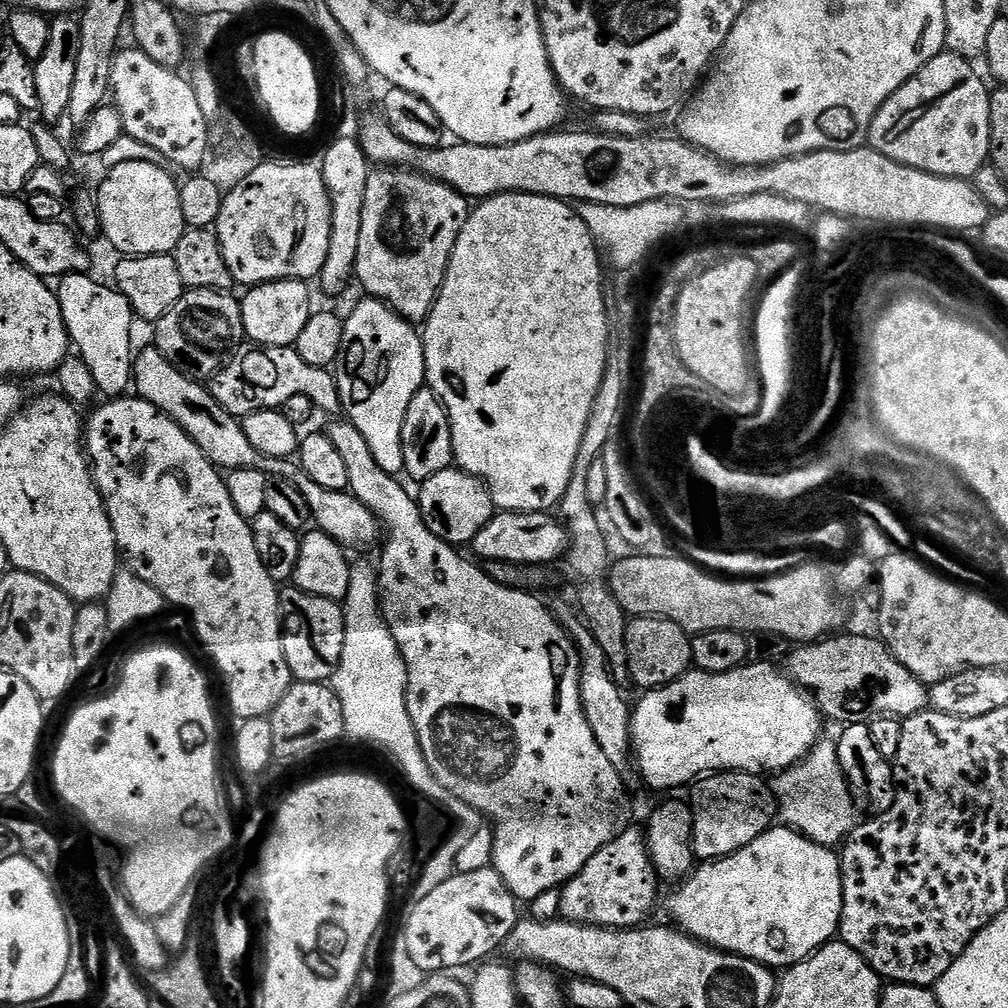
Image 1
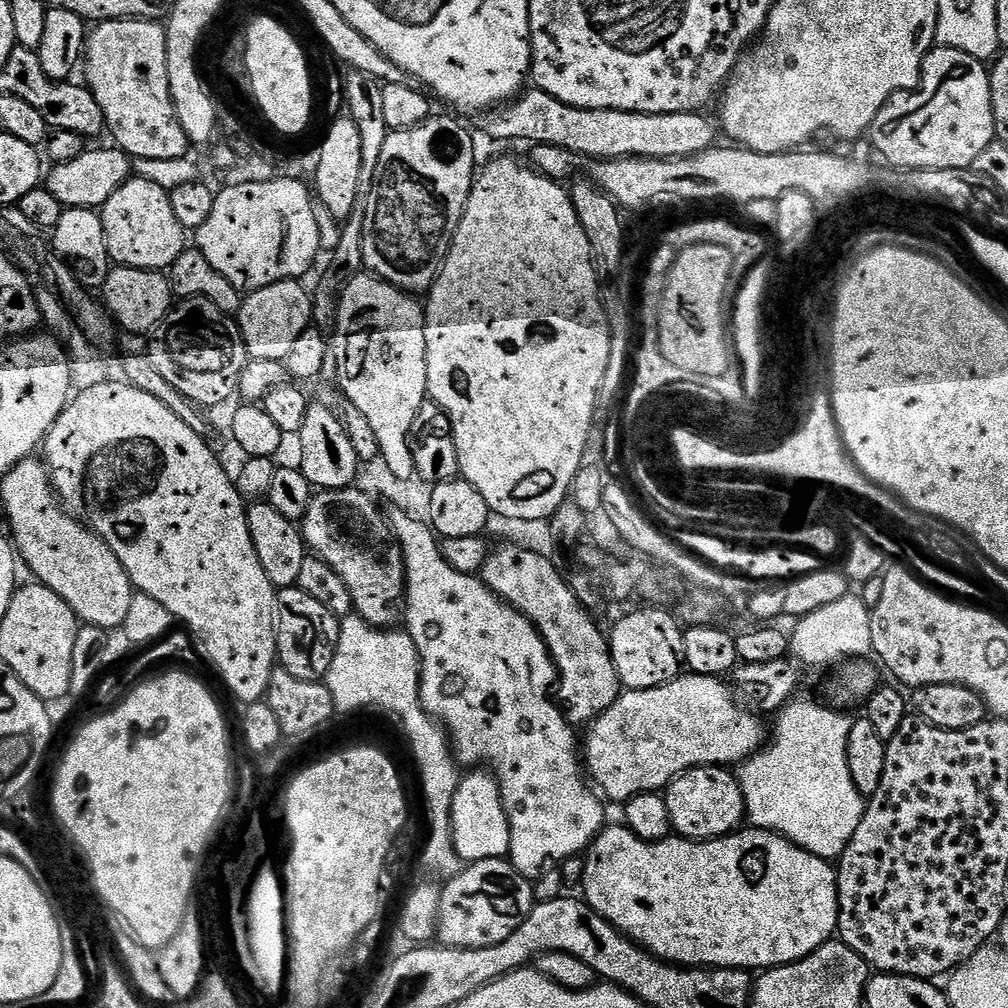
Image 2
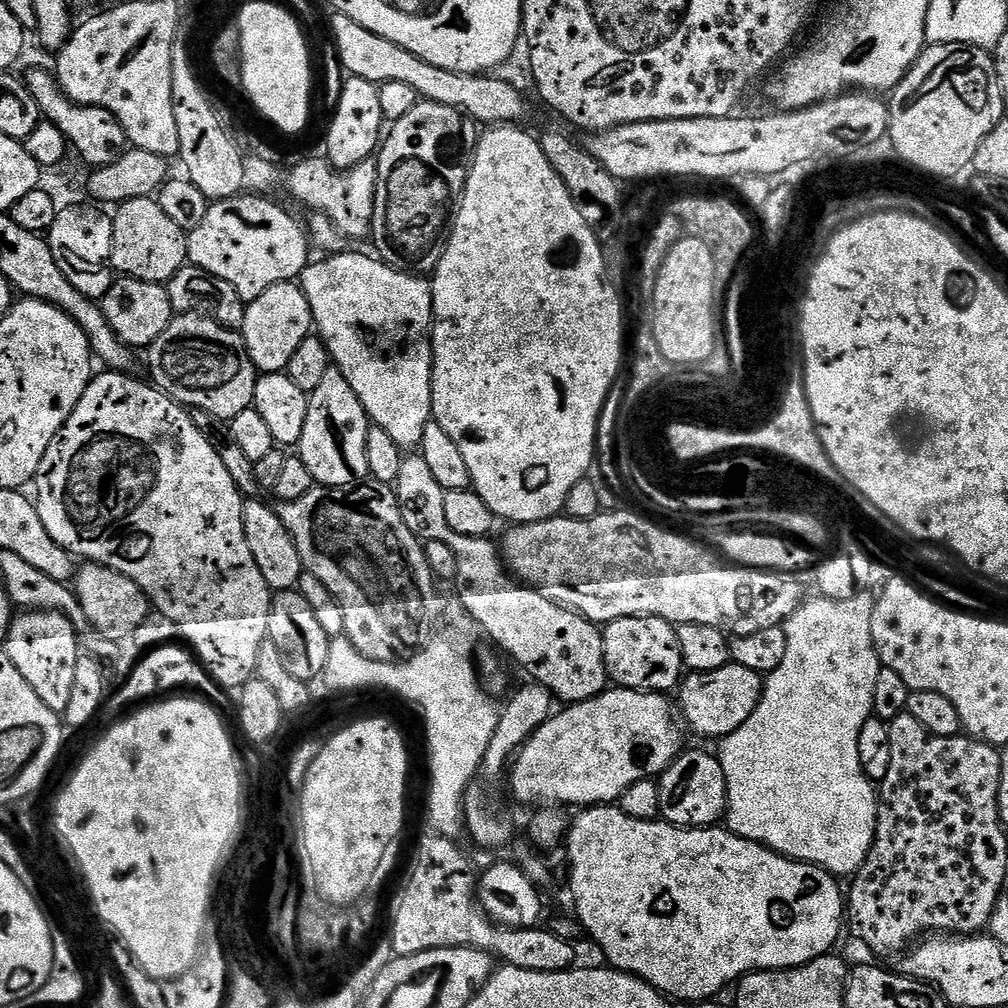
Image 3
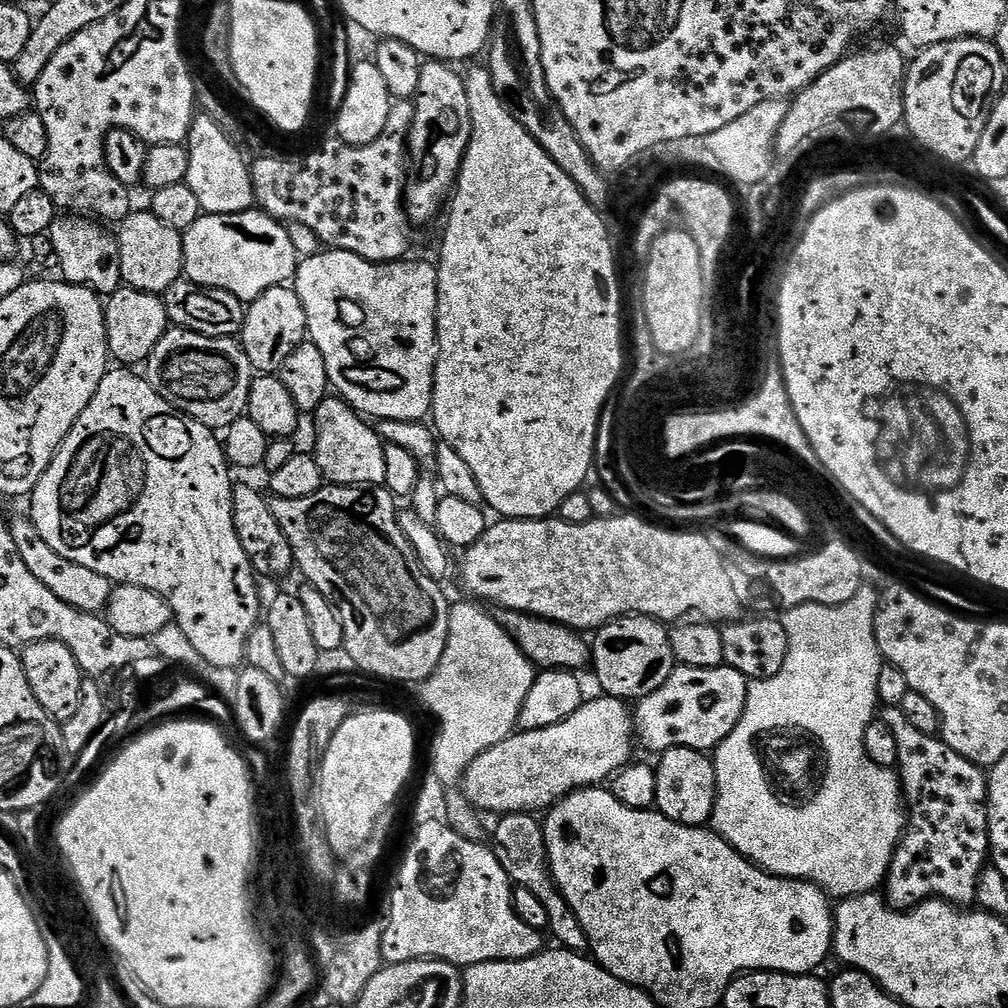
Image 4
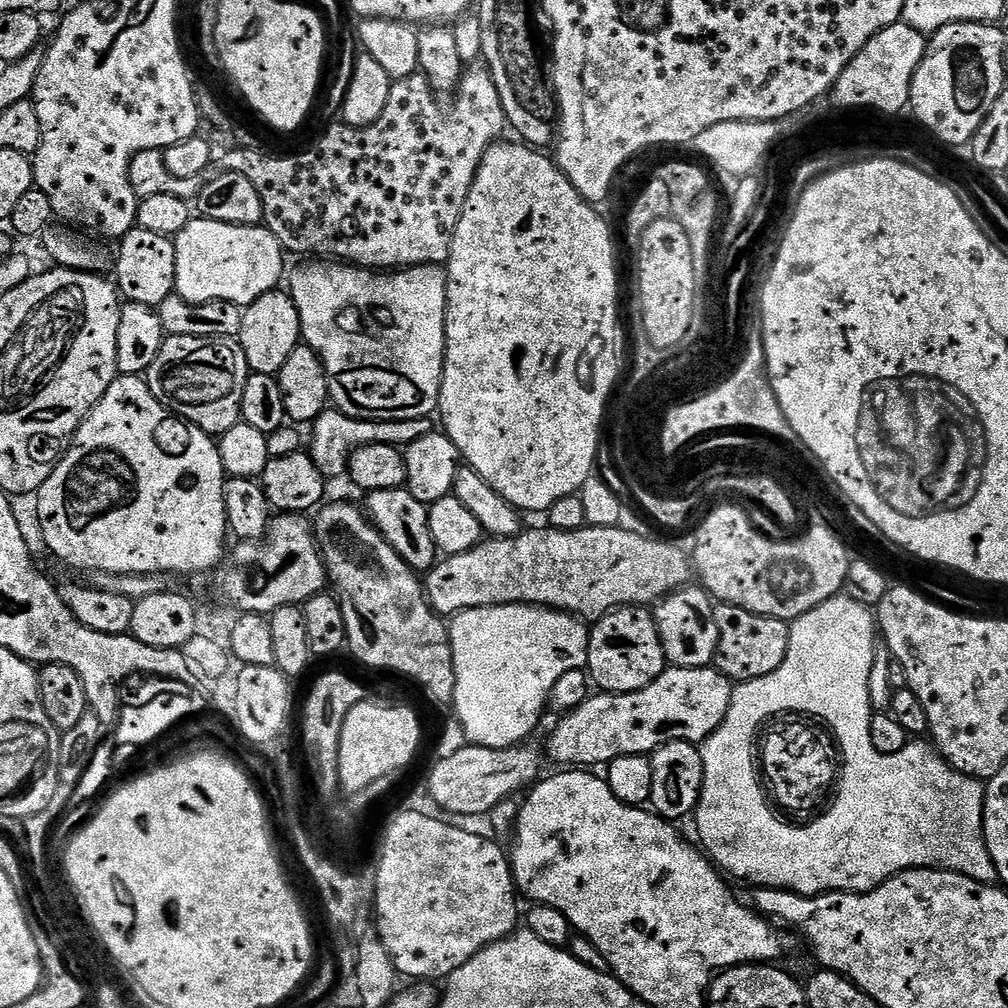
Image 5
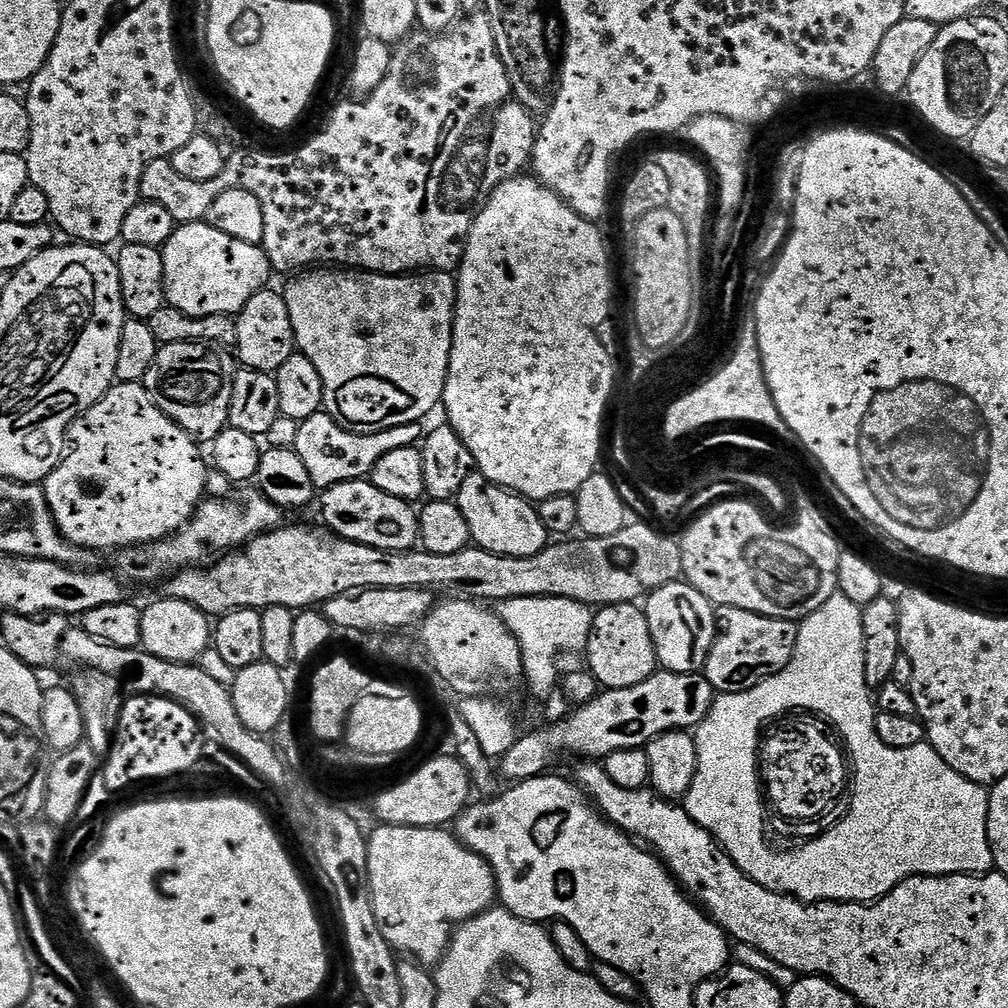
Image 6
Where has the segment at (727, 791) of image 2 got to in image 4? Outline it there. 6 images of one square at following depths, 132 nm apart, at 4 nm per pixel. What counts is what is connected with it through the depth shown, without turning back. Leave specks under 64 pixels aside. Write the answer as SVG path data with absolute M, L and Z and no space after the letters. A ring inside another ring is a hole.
M672 748L655 765L658 794L655 807L666 818L691 828L707 825L716 805L716 766L711 755L693 748Z

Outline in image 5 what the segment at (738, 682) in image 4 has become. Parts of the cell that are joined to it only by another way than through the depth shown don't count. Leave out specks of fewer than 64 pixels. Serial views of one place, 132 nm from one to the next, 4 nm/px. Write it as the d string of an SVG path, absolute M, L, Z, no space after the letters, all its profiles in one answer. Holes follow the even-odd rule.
M665 667L663 674L650 686L637 692L606 692L589 695L573 712L565 712L559 717L556 729L548 740L548 756L557 760L560 766L607 766L619 756L642 756L651 754L671 740L688 740L699 745L722 726L732 705L733 681L715 667L673 668Z

